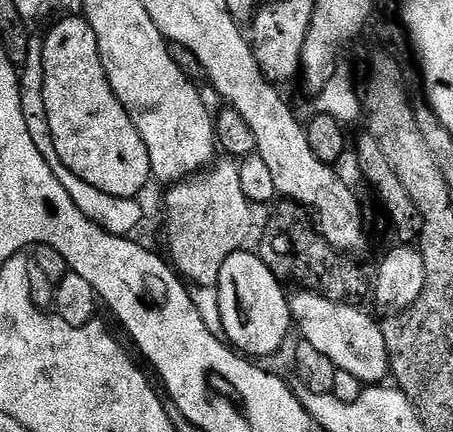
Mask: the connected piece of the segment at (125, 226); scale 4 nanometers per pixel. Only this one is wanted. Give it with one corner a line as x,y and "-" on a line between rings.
45,30
30,33
27,43
27,57
20,66
20,96
22,97
22,113
26,120
26,127
30,132
30,137
34,140
34,145
38,148
38,153
46,158
46,163
50,165
51,171
58,181
62,183
62,187
69,193
71,200
74,201
76,207
86,214
90,220
99,225
100,228
106,229
112,235
129,236
142,221
144,211
139,204
140,201
130,198
112,197
108,193
102,193
101,190
95,189
92,185
87,185
86,181
82,181
80,177
70,172
66,165
62,164
62,159
58,155
58,151
54,146
53,134
50,133
49,118
46,117
46,105
44,95
44,75
45,66
42,65
42,52
45,48

